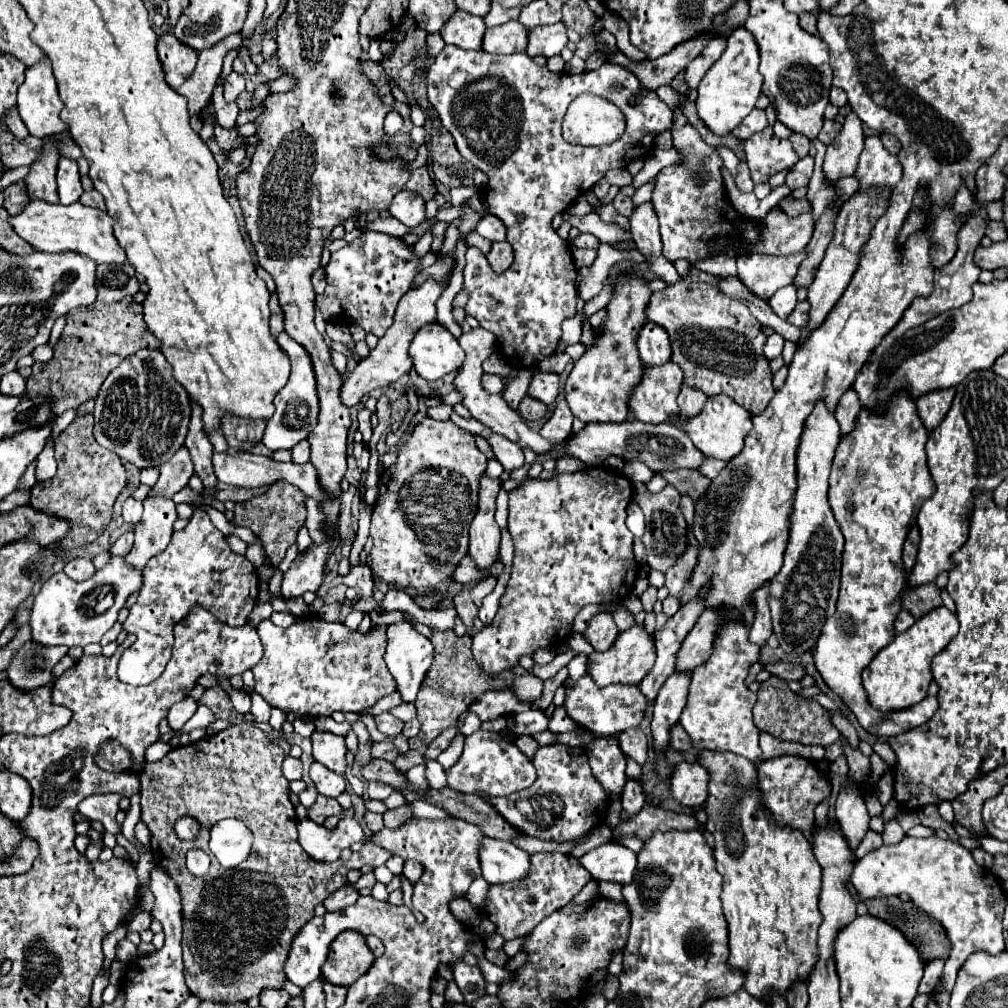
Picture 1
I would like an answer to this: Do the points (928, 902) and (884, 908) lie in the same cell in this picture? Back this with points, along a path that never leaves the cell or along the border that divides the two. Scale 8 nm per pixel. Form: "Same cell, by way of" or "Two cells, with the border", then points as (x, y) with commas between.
Two cells, with the border (911, 900), (914, 902), (914, 905), (918, 906), (918, 909), (921, 909), (924, 913), (929, 913), (946, 928), (947, 936), (952, 944), (951, 952)

